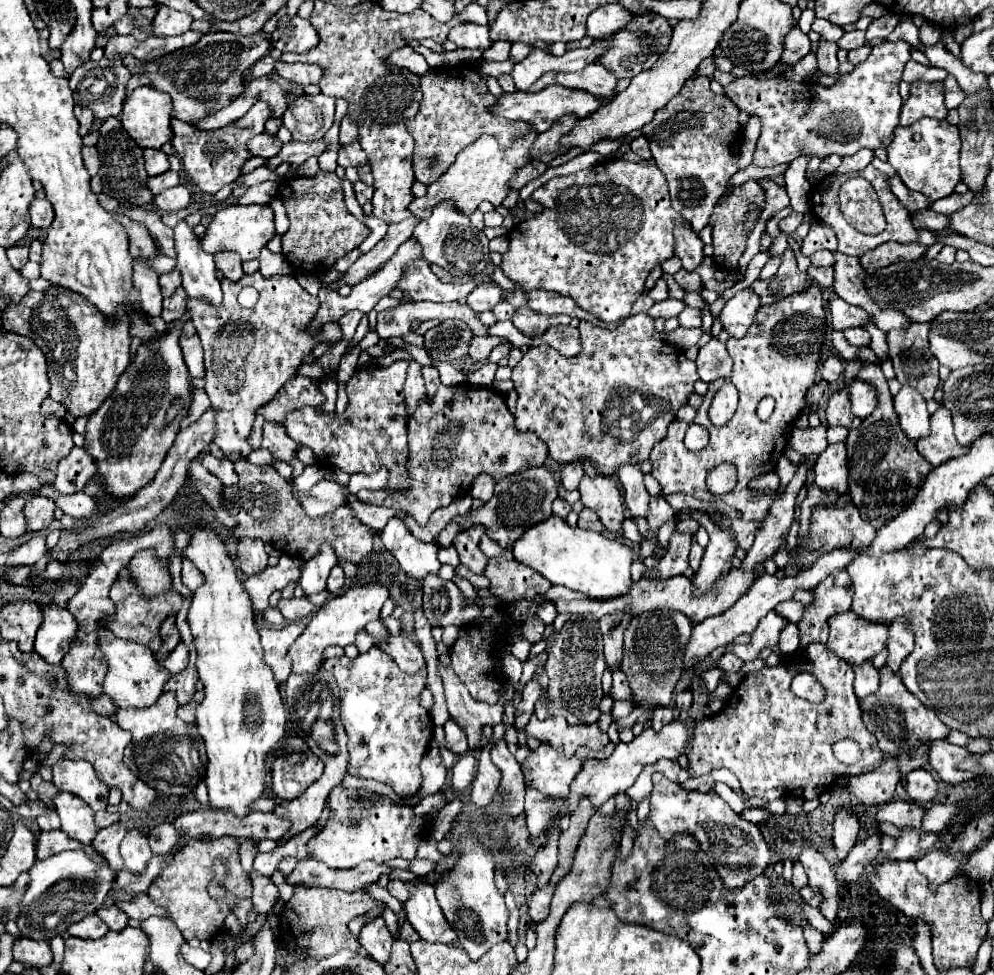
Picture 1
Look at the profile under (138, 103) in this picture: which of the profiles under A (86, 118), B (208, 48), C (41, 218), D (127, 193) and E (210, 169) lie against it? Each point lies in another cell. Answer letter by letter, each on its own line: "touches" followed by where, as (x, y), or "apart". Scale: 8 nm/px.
A: apart
B: touches (167, 95)
C: apart
D: touches (130, 135)
E: touches (171, 129)

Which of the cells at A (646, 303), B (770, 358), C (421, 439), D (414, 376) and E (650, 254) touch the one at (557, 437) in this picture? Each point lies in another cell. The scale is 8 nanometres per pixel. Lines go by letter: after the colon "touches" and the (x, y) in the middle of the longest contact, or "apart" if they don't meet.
A: touches (639, 312)
B: touches (661, 439)
C: touches (531, 432)
D: apart
E: touches (621, 321)

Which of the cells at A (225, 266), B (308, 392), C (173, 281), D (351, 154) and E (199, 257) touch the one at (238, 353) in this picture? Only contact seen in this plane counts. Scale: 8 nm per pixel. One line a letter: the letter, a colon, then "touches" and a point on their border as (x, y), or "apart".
A: touches (232, 281)
B: touches (274, 395)
C: apart
D: apart
E: touches (209, 302)

